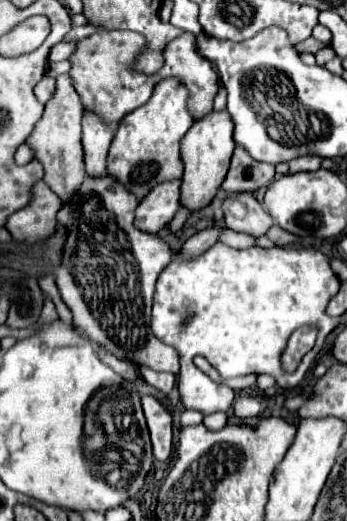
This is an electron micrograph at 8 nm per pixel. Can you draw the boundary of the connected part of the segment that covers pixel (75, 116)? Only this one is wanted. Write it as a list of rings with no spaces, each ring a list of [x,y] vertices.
[[[61,74],[57,76],[57,90],[51,102],[47,102],[43,118],[37,122],[33,134],[29,136],[27,144],[35,150],[35,158],[45,166],[45,184],[59,194],[61,202],[71,198],[75,190],[83,184],[85,168],[83,168],[83,146],[81,146],[81,118],[83,118],[83,106],[79,100],[79,94],[73,88],[71,76]]]

